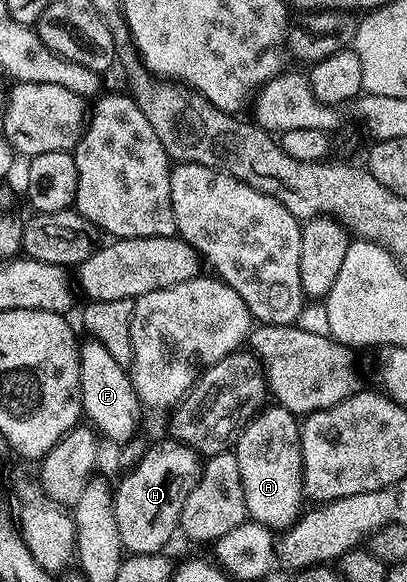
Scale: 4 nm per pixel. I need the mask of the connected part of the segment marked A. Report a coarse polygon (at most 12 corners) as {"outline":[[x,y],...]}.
{"outline":[[271,404],[233,443],[248,519],[305,510],[301,422]]}

